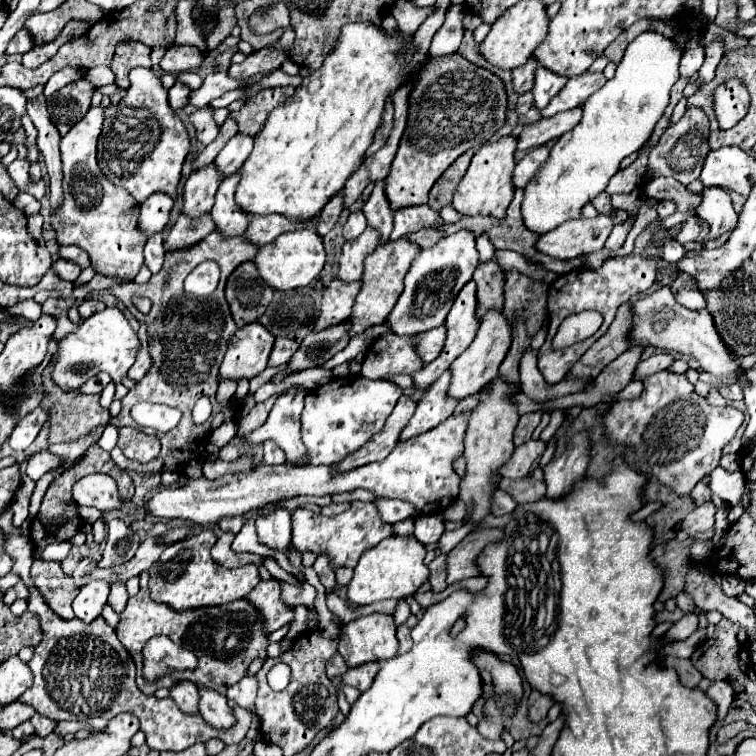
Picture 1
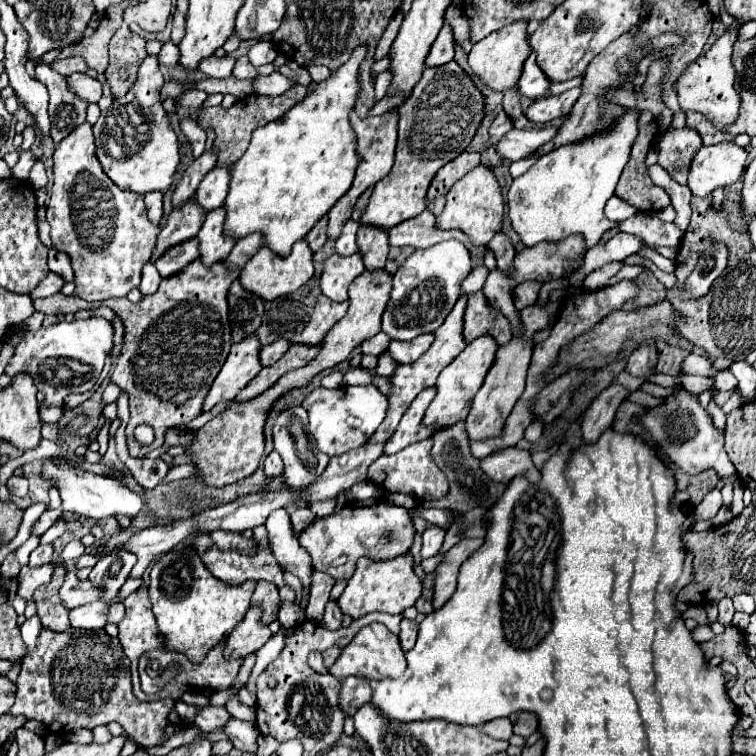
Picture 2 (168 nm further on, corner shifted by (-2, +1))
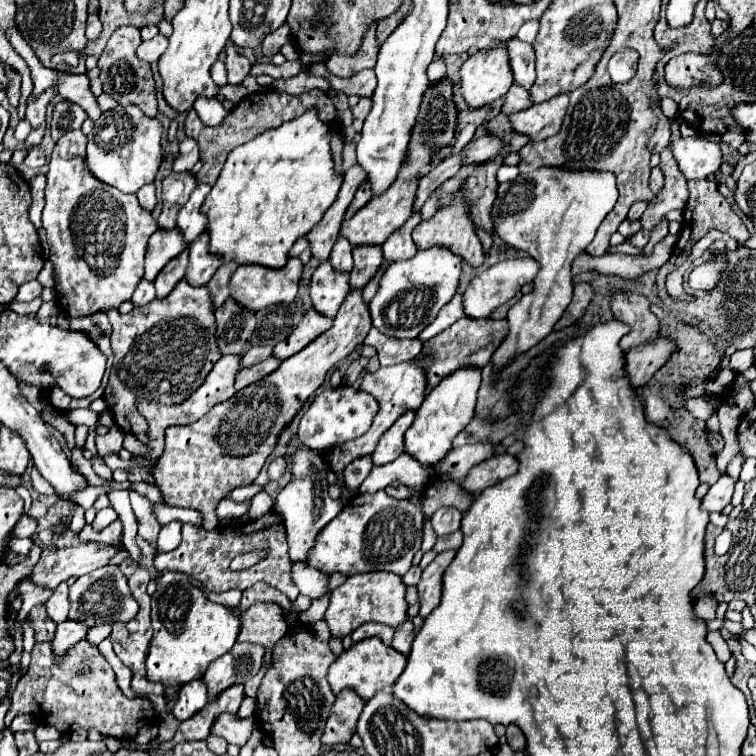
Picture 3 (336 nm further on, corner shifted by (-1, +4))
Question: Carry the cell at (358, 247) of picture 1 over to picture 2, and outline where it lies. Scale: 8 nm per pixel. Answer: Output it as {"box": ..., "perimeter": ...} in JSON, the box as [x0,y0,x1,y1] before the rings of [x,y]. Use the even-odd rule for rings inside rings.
{"box":[320,253,364,303],"perimeter":[[[334,253],[324,261],[320,277],[320,293],[326,295],[330,301],[342,303],[348,299],[348,285],[360,273],[364,273],[364,263],[360,253],[354,253],[350,257],[340,257]]]}

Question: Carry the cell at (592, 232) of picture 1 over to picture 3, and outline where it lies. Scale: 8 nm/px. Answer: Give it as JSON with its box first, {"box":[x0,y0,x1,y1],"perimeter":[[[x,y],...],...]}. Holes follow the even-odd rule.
{"box":[463,256,539,318],"perimeter":[[[519,256],[519,258],[509,258],[509,260],[503,260],[503,262],[497,262],[493,264],[491,268],[487,268],[485,272],[477,274],[467,290],[465,290],[465,298],[463,298],[463,306],[465,306],[465,314],[467,316],[473,316],[473,318],[487,318],[493,308],[499,308],[503,306],[507,300],[511,300],[523,284],[529,284],[533,282],[533,278],[537,276],[539,272],[539,262],[531,256]]]}

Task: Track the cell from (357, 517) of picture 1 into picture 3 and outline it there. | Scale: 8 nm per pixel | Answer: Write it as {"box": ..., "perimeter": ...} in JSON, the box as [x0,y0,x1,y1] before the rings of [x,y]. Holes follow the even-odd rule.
{"box":[307,490,423,576],"perimeter":[[[383,490],[375,494],[357,494],[353,502],[317,534],[315,546],[307,552],[307,562],[325,574],[341,572],[343,576],[349,576],[355,572],[387,570],[403,576],[411,568],[415,552],[421,548],[421,536],[423,514],[409,500],[397,500]]]}

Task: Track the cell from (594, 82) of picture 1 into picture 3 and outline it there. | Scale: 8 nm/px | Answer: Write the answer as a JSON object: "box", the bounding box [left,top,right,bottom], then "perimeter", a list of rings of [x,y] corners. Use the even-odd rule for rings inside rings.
{"box":[509,94,569,140],"perimeter":[[[559,94],[557,98],[551,98],[549,102],[533,104],[531,108],[519,110],[511,114],[509,118],[517,132],[529,134],[533,136],[533,140],[543,140],[561,130],[567,106],[569,106],[569,96]]]}

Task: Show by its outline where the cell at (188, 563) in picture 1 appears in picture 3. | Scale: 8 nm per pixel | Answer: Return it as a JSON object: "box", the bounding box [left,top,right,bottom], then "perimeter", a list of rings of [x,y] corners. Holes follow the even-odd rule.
{"box":[147,570,293,698],"perimeter":[[[163,570],[157,576],[157,590],[151,596],[153,638],[147,656],[147,678],[153,682],[163,682],[167,686],[167,698],[177,696],[177,690],[183,684],[201,678],[209,662],[233,648],[241,628],[239,614],[243,614],[253,602],[281,602],[285,612],[290,612],[293,606],[293,602],[283,592],[265,582],[257,582],[255,586],[243,590],[241,604],[237,608],[215,604],[205,598],[203,590],[193,586],[189,578],[191,576],[185,572]]]}

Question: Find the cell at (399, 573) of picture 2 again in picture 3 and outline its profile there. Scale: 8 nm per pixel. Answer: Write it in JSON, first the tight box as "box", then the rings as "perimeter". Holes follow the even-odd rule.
{"box":[325,572,407,636],"perimeter":[[[363,572],[351,574],[339,588],[331,592],[329,608],[325,612],[325,620],[333,636],[351,634],[357,626],[365,622],[383,622],[393,628],[407,620],[407,600],[405,600],[407,586],[403,584],[401,576],[391,572]]]}

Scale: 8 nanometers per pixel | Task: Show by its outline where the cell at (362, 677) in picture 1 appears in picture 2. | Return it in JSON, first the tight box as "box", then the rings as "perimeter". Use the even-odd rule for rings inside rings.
{"box":[338,677,372,717],"perimeter":[[[348,677],[342,683],[342,691],[338,695],[338,705],[346,717],[354,717],[360,705],[366,705],[372,699],[372,687],[362,677]]]}

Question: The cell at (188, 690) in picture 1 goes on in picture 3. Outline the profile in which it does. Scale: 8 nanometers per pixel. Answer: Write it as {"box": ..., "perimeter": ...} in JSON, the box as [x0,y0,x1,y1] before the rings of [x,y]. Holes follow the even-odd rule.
{"box":[211,712,255,746],"perimeter":[[[223,712],[223,714],[219,714],[219,718],[213,722],[211,734],[225,738],[229,744],[245,746],[245,742],[251,738],[253,726],[255,726],[253,718],[239,718],[239,716],[235,716],[235,714]]]}

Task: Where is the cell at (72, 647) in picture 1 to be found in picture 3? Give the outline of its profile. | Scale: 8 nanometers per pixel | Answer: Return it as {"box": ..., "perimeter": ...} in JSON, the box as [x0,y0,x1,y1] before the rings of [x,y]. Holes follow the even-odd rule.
{"box":[5,638,157,740],"perimeter":[[[87,638],[77,642],[59,660],[53,658],[51,642],[35,642],[31,650],[31,664],[13,692],[13,702],[5,716],[5,726],[9,726],[19,714],[31,714],[39,722],[55,726],[59,732],[95,728],[101,734],[127,740],[135,738],[141,728],[149,726],[151,720],[157,718],[149,700],[127,698],[121,692],[111,664]]]}

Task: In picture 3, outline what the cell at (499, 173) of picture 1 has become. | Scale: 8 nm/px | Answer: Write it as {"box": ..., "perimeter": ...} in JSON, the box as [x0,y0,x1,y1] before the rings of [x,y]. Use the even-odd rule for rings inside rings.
{"box":[413,190,485,266],"perimeter":[[[457,190],[453,194],[453,202],[451,206],[443,206],[435,212],[433,218],[421,222],[415,230],[413,230],[413,238],[415,238],[415,244],[419,248],[431,248],[435,244],[443,244],[443,246],[449,246],[455,254],[463,256],[465,262],[469,262],[471,266],[481,266],[483,260],[485,260],[485,254],[483,254],[483,246],[481,246],[481,240],[477,236],[477,230],[475,230],[475,224],[469,216],[469,208],[467,208],[467,200],[465,200],[465,192],[463,190]]]}

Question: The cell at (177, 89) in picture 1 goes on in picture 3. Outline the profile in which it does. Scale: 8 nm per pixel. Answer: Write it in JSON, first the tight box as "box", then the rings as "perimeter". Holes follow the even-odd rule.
{"box":[193,96,227,126],"perimeter":[[[199,96],[193,104],[193,108],[197,110],[199,118],[207,124],[207,126],[217,126],[219,122],[223,122],[223,118],[227,116],[227,110],[223,108],[223,104],[217,98],[207,98],[207,96]]]}

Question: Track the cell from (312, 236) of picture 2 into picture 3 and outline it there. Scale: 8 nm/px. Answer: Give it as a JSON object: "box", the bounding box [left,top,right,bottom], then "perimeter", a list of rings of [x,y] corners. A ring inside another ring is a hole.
{"box":[289,236,311,264],"perimeter":[[[301,236],[301,238],[293,244],[293,248],[289,250],[289,256],[297,256],[297,258],[301,258],[305,264],[309,262],[309,258],[311,258],[311,242],[307,240],[307,236]]]}

